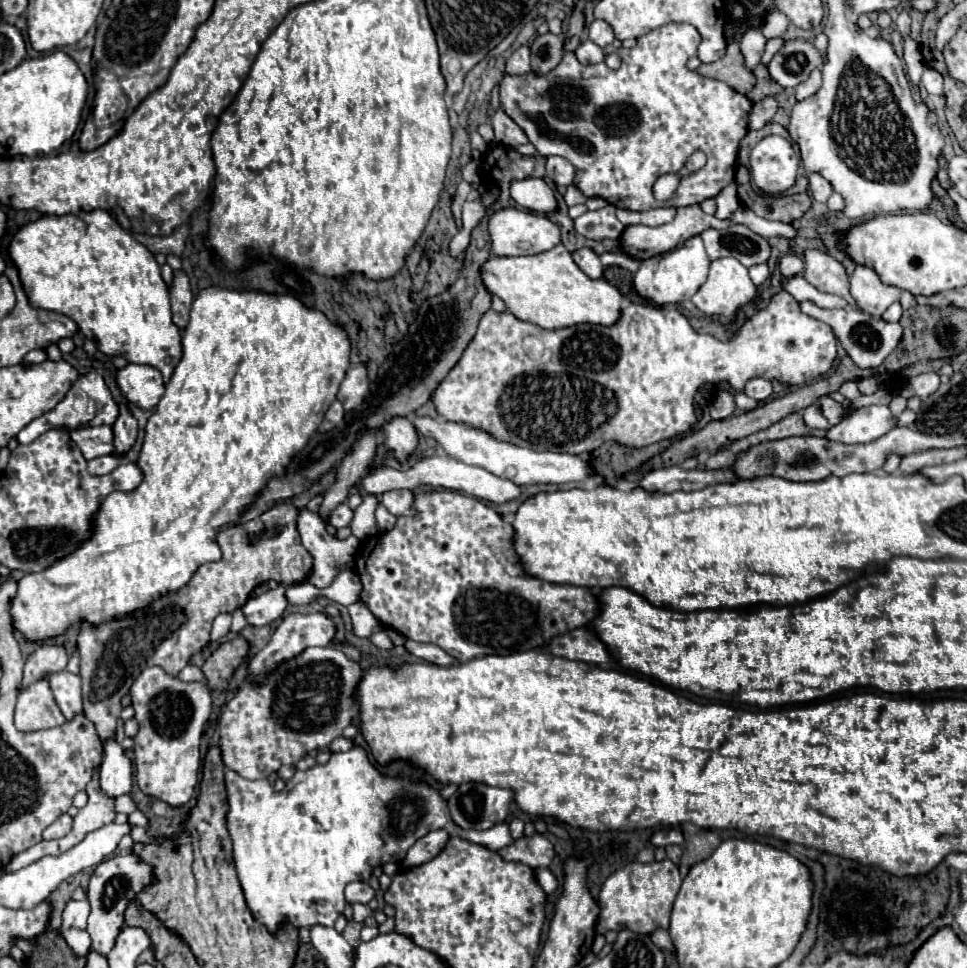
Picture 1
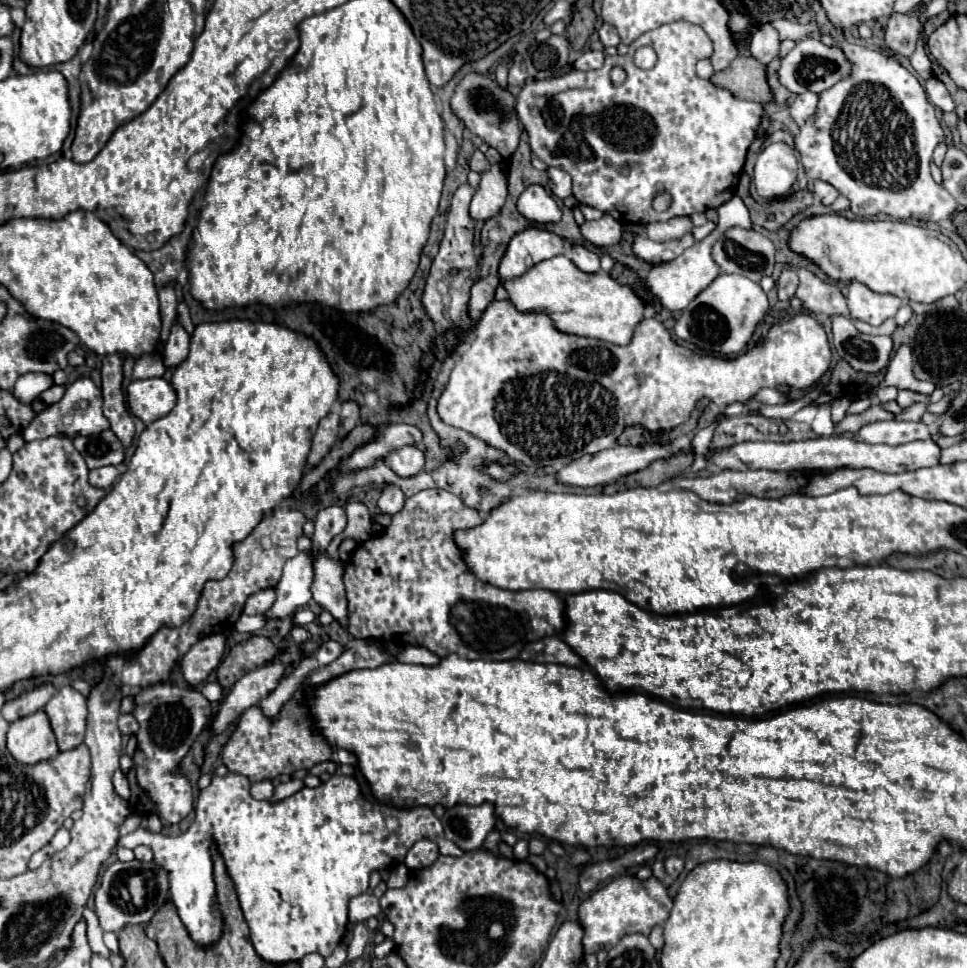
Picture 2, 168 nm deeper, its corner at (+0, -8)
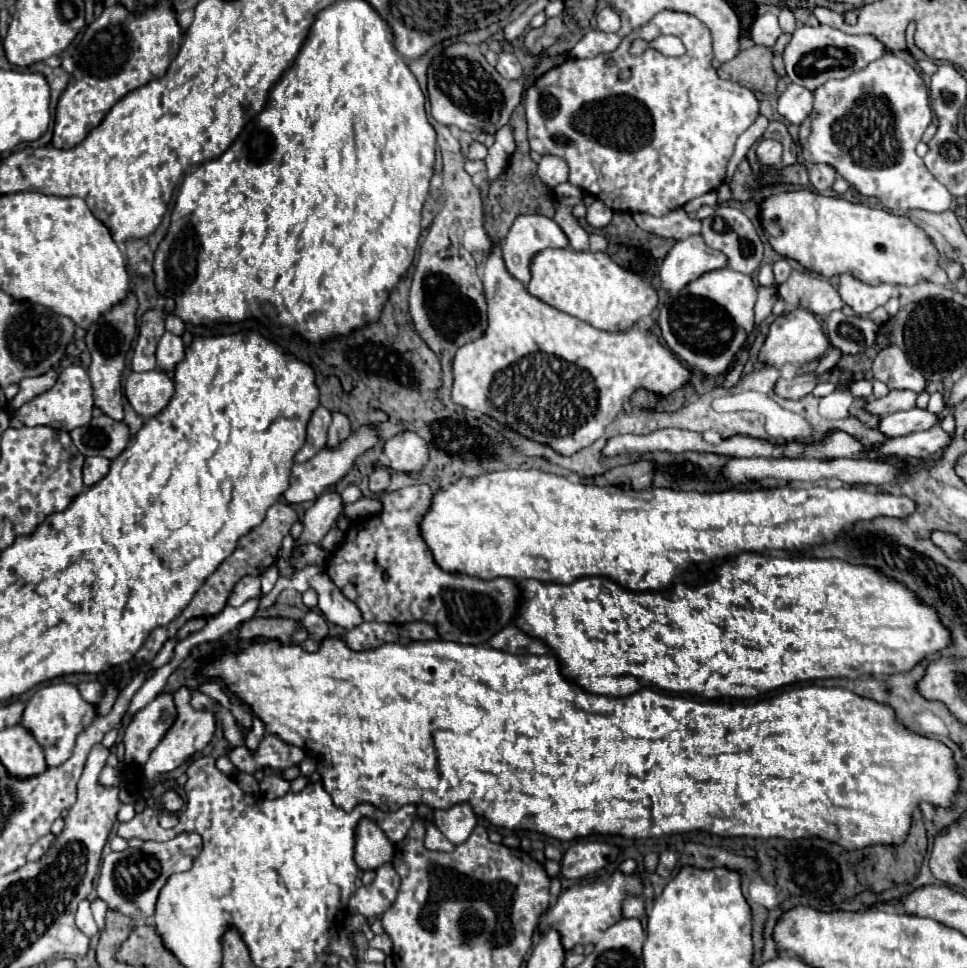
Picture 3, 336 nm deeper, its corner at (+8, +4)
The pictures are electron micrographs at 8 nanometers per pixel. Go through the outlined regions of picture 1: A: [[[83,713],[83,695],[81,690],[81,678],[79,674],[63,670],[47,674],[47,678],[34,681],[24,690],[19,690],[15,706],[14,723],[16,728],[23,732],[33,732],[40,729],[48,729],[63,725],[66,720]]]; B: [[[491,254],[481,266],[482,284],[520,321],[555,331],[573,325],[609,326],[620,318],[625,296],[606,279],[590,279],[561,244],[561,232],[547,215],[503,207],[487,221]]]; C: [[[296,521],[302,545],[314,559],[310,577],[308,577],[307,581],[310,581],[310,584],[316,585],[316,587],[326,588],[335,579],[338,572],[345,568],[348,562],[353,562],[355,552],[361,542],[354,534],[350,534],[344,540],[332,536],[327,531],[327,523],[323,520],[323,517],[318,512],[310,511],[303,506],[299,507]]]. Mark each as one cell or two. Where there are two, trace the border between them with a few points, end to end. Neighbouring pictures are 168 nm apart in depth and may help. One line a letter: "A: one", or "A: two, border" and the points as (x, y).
A: two, border (47, 678), (53, 699), (66, 719)
B: two, border (560, 244), (535, 254), (504, 256), (491, 253)
C: one

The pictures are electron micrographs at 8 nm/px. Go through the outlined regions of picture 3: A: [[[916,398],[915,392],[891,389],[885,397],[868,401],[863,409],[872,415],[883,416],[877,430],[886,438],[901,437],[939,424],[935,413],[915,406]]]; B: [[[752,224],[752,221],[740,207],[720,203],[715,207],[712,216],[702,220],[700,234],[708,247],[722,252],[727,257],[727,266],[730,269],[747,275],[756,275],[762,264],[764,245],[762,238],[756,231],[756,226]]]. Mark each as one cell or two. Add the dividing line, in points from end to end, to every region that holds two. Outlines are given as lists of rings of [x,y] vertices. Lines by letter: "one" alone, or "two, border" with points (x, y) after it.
A: two, border (915, 406), (906, 410), (895, 410), (883, 416)
B: one

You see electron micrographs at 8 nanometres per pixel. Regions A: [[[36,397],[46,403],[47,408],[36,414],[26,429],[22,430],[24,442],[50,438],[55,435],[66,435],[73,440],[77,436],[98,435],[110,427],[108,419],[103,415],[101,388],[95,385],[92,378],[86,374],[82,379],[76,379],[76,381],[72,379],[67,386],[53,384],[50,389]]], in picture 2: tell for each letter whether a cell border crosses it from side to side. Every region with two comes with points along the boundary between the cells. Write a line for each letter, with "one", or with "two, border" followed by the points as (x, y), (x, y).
A: two, border (66, 386), (61, 397), (47, 406)

